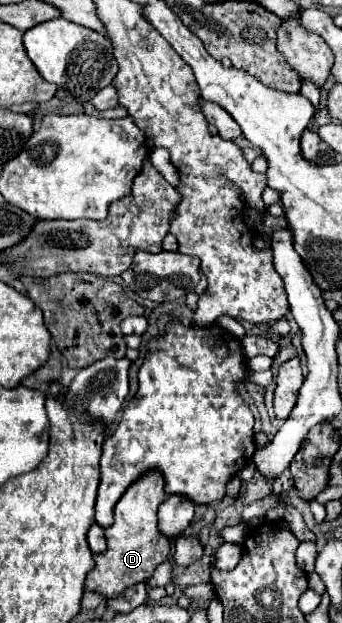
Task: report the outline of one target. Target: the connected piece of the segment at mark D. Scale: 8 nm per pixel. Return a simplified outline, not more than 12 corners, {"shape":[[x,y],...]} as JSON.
{"shape":[[140,477],[114,507],[86,589],[106,599],[148,581],[170,553],[156,529],[164,479]]}

